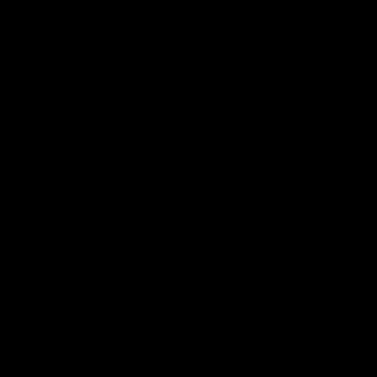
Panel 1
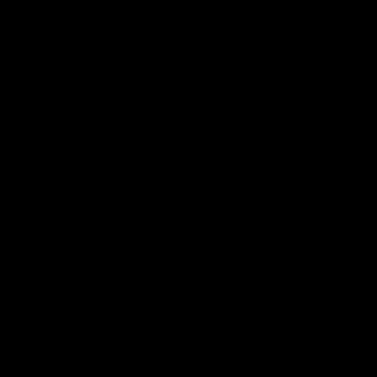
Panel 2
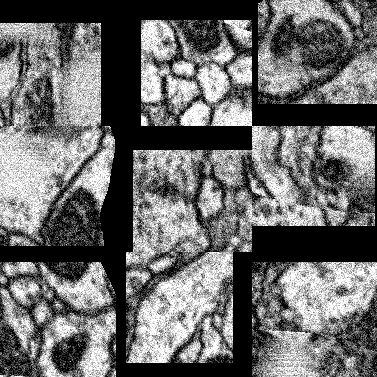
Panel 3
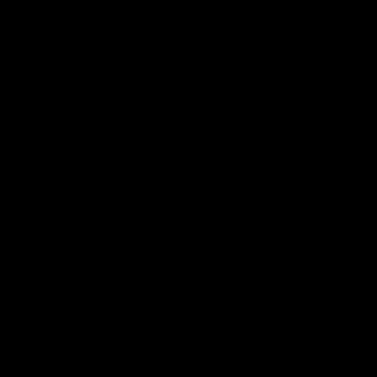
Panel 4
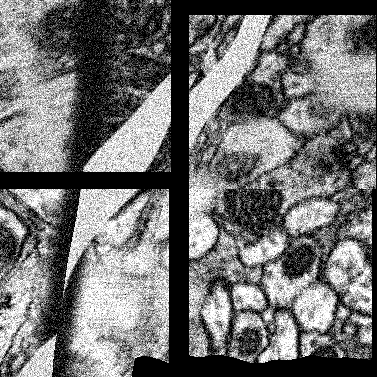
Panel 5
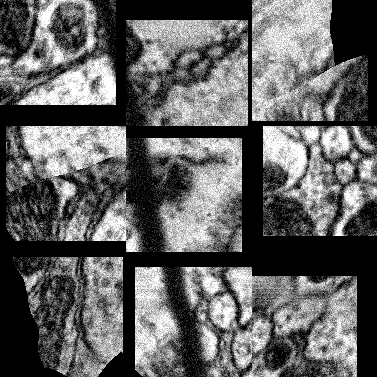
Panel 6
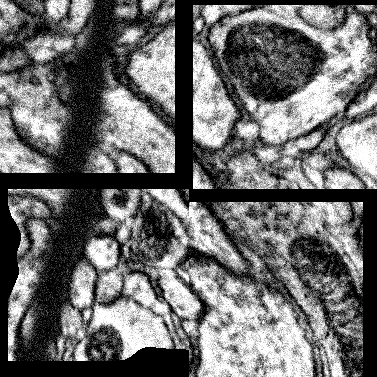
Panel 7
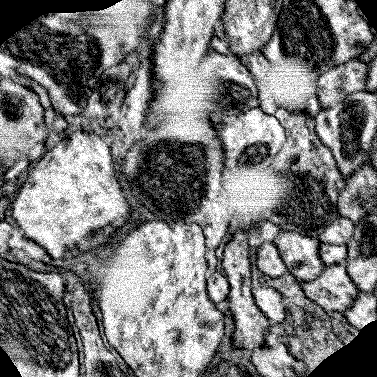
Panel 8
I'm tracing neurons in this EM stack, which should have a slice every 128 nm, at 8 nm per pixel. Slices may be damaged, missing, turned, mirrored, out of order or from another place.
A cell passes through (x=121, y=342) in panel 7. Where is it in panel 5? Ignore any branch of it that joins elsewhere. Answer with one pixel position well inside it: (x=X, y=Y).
(x=198, y=235)

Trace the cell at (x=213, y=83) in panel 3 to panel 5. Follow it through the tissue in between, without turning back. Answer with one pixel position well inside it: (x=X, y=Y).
(x=267, y=249)

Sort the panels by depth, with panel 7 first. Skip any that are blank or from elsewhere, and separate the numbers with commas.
7, 3, 6, 8, 5

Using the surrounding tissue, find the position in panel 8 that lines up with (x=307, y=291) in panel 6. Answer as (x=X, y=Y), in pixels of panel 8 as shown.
(x=352, y=184)

